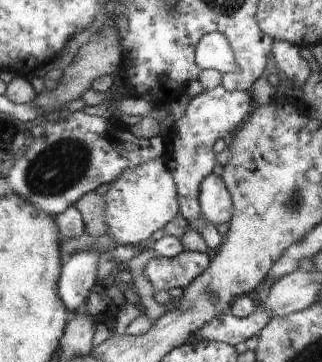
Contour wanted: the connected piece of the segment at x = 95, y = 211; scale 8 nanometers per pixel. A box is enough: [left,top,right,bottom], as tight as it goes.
[75,192,108,238]

